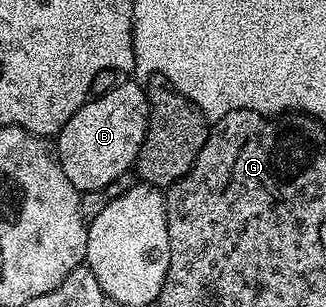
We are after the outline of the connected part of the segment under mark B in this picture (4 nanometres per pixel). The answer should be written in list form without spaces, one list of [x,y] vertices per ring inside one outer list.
[[[141,82],[118,83],[107,89],[103,95],[95,94],[85,105],[76,109],[72,117],[58,130],[56,154],[64,177],[72,181],[79,193],[102,191],[112,181],[123,178],[126,170],[133,168],[138,161],[140,145],[148,129],[148,101],[146,88]]]

